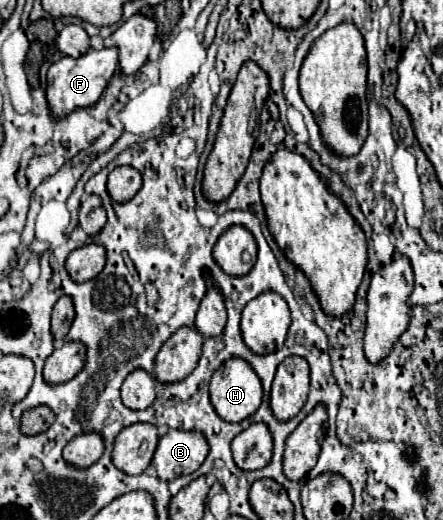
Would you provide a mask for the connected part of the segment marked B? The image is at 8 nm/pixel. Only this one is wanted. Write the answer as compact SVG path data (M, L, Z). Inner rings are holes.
M170 430L160 438L152 466L162 480L174 480L184 474L192 474L206 460L208 442L200 432Z

